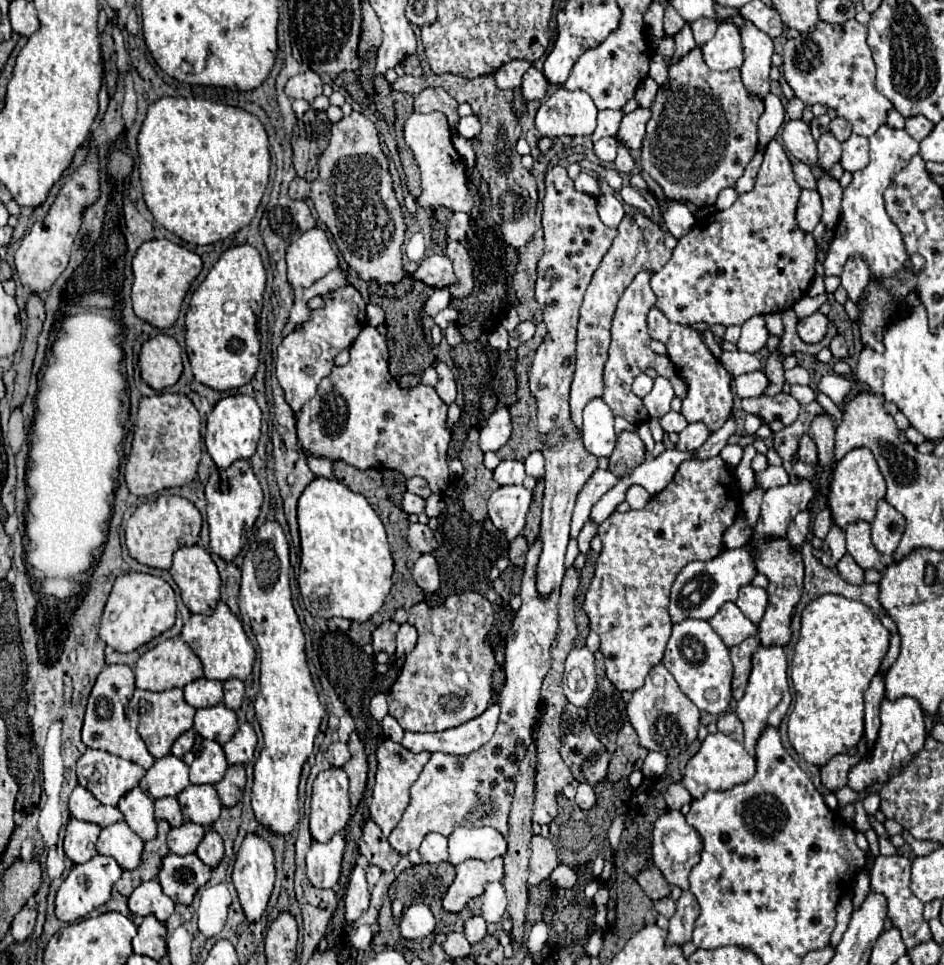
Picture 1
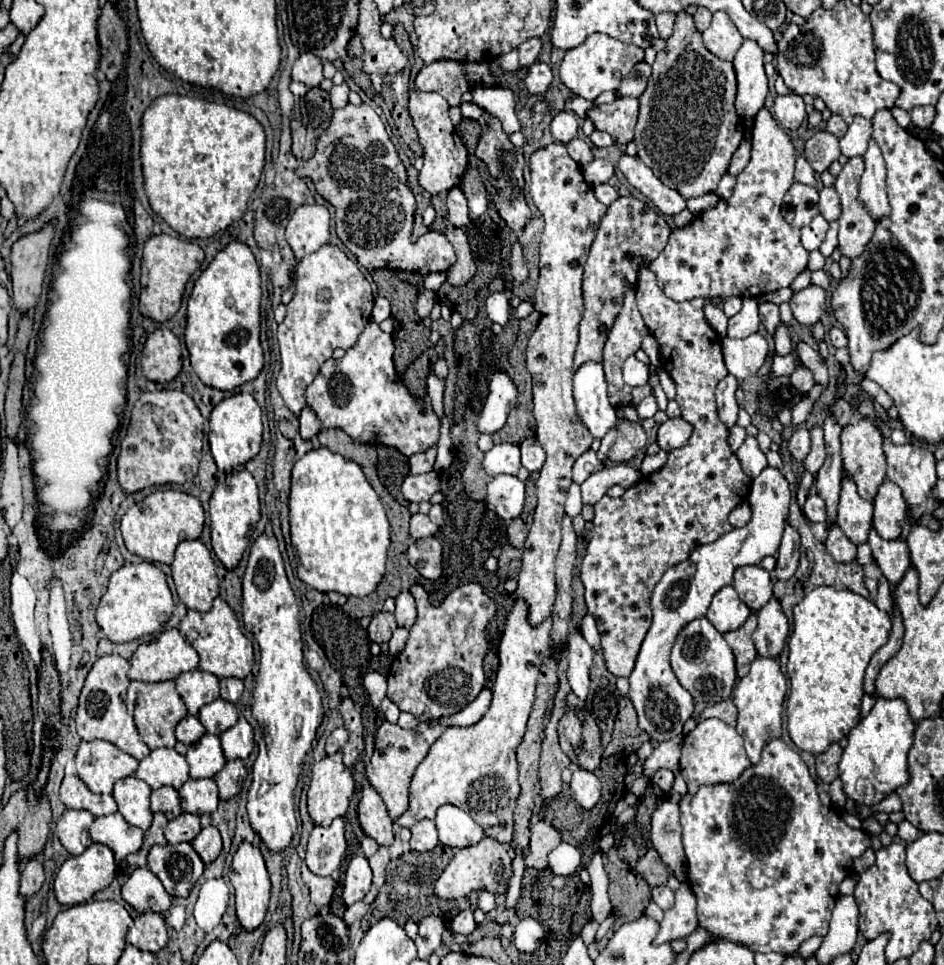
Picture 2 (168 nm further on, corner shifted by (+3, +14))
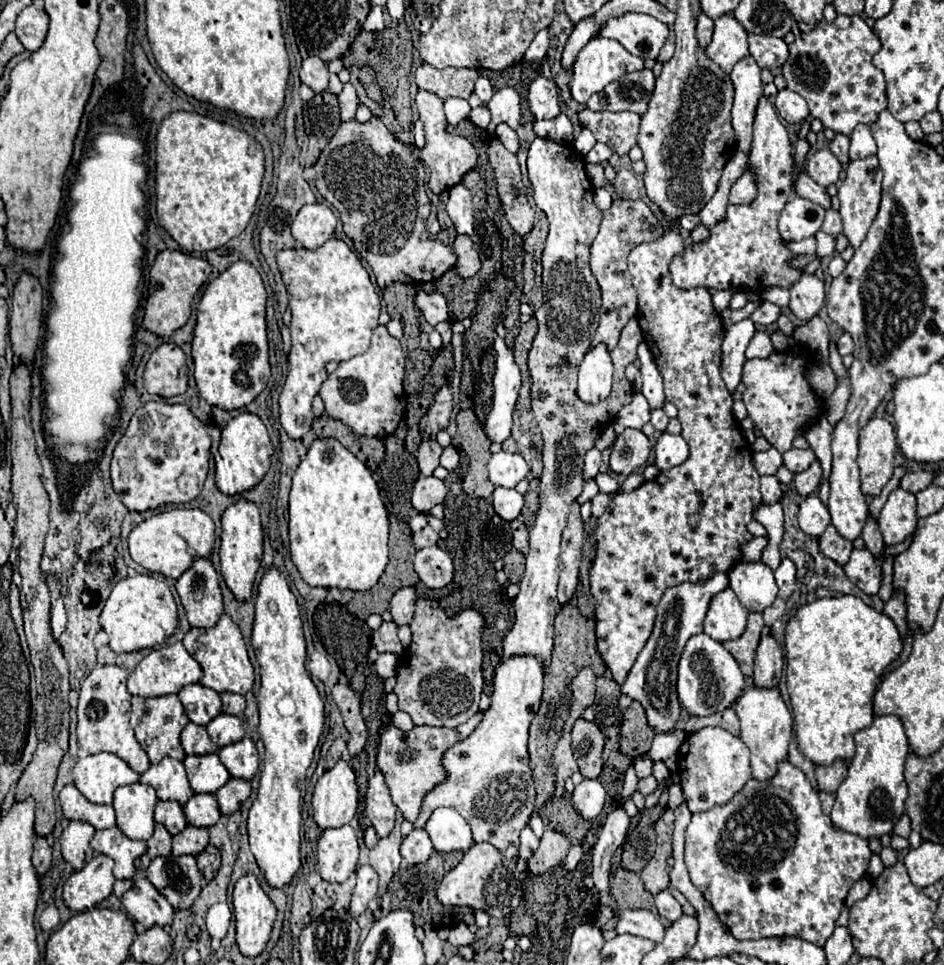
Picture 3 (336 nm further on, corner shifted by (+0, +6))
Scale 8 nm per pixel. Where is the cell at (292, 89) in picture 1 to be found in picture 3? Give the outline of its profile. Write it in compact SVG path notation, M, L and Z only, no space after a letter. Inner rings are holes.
M309 56L303 60L303 66L299 70L299 78L303 84L307 84L313 92L323 92L327 90L327 82L329 82L329 72L327 72L327 64L317 58L317 56Z

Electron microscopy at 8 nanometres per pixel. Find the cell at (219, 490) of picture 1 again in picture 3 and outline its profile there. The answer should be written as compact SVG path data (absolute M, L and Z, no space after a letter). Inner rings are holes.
M239 500L231 504L221 516L221 574L225 584L231 588L237 600L247 600L251 596L251 588L255 582L255 574L263 554L263 526L259 520L259 508L249 500Z

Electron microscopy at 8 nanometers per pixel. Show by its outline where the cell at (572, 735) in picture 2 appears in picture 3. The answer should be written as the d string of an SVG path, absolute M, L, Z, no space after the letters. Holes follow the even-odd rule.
M579 718L571 732L571 748L575 754L575 760L579 764L579 772L585 778L597 778L603 768L603 734L597 728L597 724Z

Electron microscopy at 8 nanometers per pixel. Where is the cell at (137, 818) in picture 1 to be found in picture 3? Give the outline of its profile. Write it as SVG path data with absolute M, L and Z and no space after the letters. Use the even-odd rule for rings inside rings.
M129 784L117 788L113 808L117 812L117 826L133 840L149 840L153 834L153 810L157 804L155 790L145 784Z

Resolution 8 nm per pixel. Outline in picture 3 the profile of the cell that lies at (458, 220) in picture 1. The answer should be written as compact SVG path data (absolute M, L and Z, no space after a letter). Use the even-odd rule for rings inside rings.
M457 184L449 190L449 202L447 202L447 214L455 224L457 234L471 234L473 232L473 204L471 194L465 186Z

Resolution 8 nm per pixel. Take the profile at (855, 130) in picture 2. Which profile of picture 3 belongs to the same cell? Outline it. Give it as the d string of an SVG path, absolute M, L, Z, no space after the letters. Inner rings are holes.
M857 124L857 128L851 134L851 148L849 148L849 160L861 160L869 158L877 152L877 144L869 132L867 124Z

